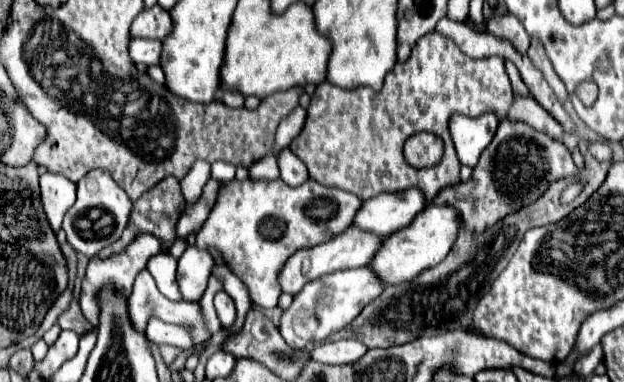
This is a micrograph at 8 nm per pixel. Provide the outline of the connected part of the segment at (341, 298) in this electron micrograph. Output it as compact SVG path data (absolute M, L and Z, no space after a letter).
M357 268L357 270L341 270L327 276L321 276L313 282L309 282L293 300L291 308L283 312L281 316L281 336L287 344L293 346L293 350L303 350L305 346L313 342L325 340L329 334L339 332L347 324L353 322L353 318L367 306L367 302L373 302L379 298L379 294L385 290L383 280L369 268Z

